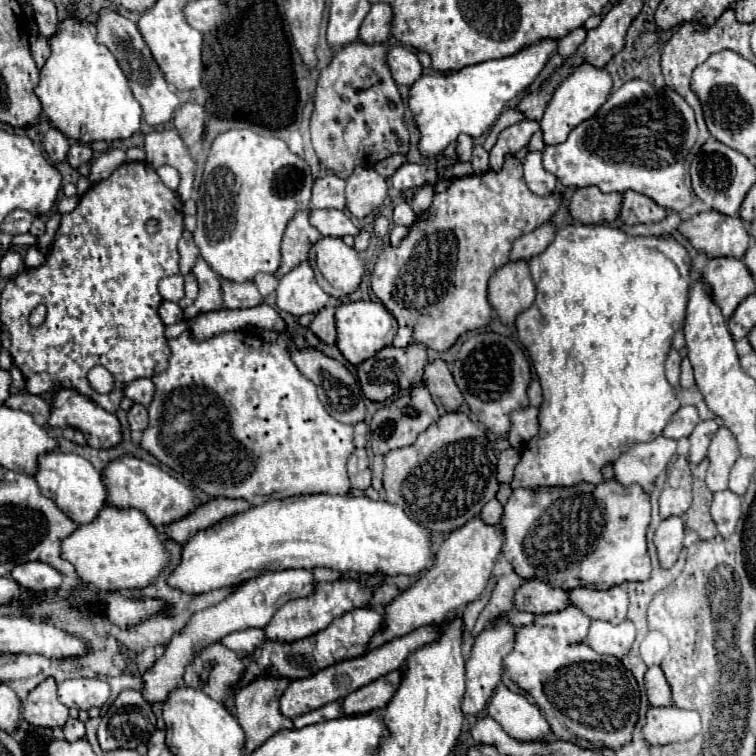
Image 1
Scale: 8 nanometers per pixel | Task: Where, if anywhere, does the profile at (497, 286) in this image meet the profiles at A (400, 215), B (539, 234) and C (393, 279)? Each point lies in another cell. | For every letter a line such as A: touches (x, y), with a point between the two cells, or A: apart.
A: apart
B: touches (518, 261)
C: touches (487, 286)

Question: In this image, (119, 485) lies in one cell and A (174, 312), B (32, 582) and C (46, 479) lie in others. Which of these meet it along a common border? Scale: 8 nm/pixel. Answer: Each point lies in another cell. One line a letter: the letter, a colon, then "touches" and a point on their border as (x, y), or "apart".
A: apart
B: apart
C: touches (104, 486)

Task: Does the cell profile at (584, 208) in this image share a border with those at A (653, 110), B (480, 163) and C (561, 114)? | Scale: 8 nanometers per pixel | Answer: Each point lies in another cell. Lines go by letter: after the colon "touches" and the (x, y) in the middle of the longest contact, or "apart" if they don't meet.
A: touches (599, 189)
B: apart
C: apart

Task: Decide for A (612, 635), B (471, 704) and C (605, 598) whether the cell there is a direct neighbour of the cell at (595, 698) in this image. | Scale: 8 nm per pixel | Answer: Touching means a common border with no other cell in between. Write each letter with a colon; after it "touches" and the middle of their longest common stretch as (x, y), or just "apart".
A: touches (599, 652)
B: touches (512, 645)
C: touches (581, 610)

